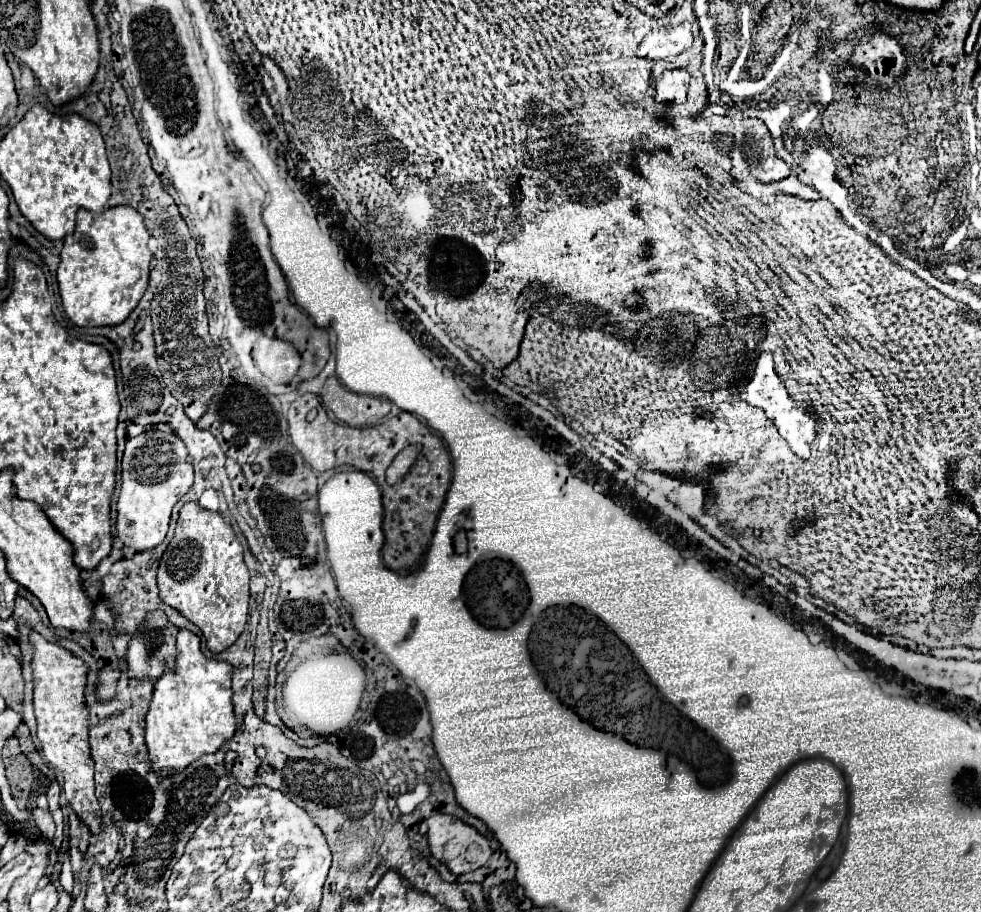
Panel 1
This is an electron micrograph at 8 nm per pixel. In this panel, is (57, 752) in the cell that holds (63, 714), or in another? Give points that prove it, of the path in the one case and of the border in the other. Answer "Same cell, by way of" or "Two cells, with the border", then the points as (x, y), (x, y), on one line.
Same cell, by way of (50, 730)

